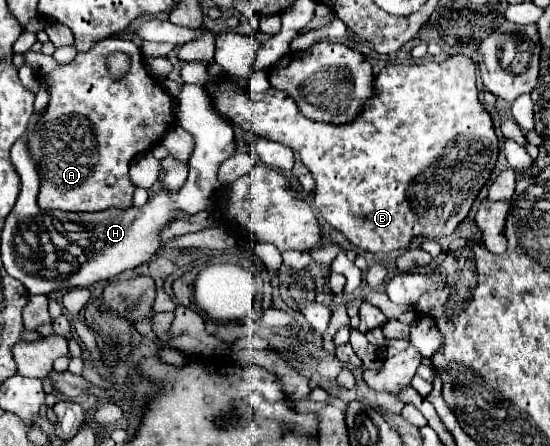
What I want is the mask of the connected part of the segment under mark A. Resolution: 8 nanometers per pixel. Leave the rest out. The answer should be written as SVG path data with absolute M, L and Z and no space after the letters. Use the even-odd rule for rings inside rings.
M106 38L96 42L88 52L78 52L70 64L58 64L54 56L32 52L24 54L24 64L30 66L42 84L50 86L50 100L36 124L28 130L28 150L36 162L40 174L38 206L42 210L66 210L66 212L100 212L108 208L126 210L132 206L134 186L130 182L130 162L144 150L150 150L154 142L168 132L170 118L176 122L176 102L166 94L160 84L144 68L140 48L132 40ZM122 52L130 58L130 70L122 78L112 78L108 70L108 56Z

